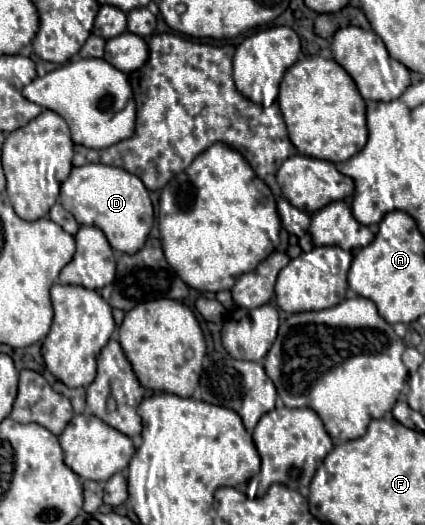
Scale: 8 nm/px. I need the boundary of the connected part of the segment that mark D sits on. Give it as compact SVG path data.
M82 165L72 167L72 173L60 187L60 199L64 209L68 209L80 225L92 225L104 231L110 247L120 253L140 251L154 223L152 201L144 183L124 169L110 165Z

